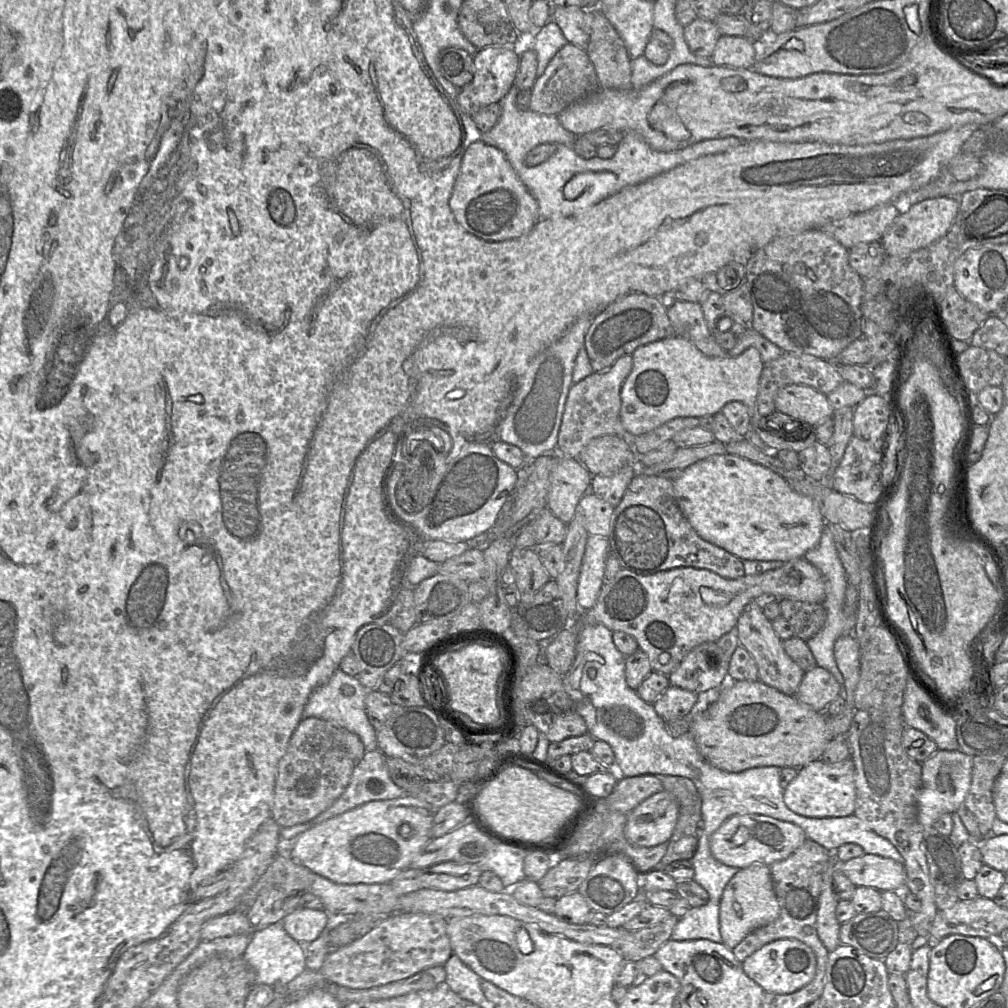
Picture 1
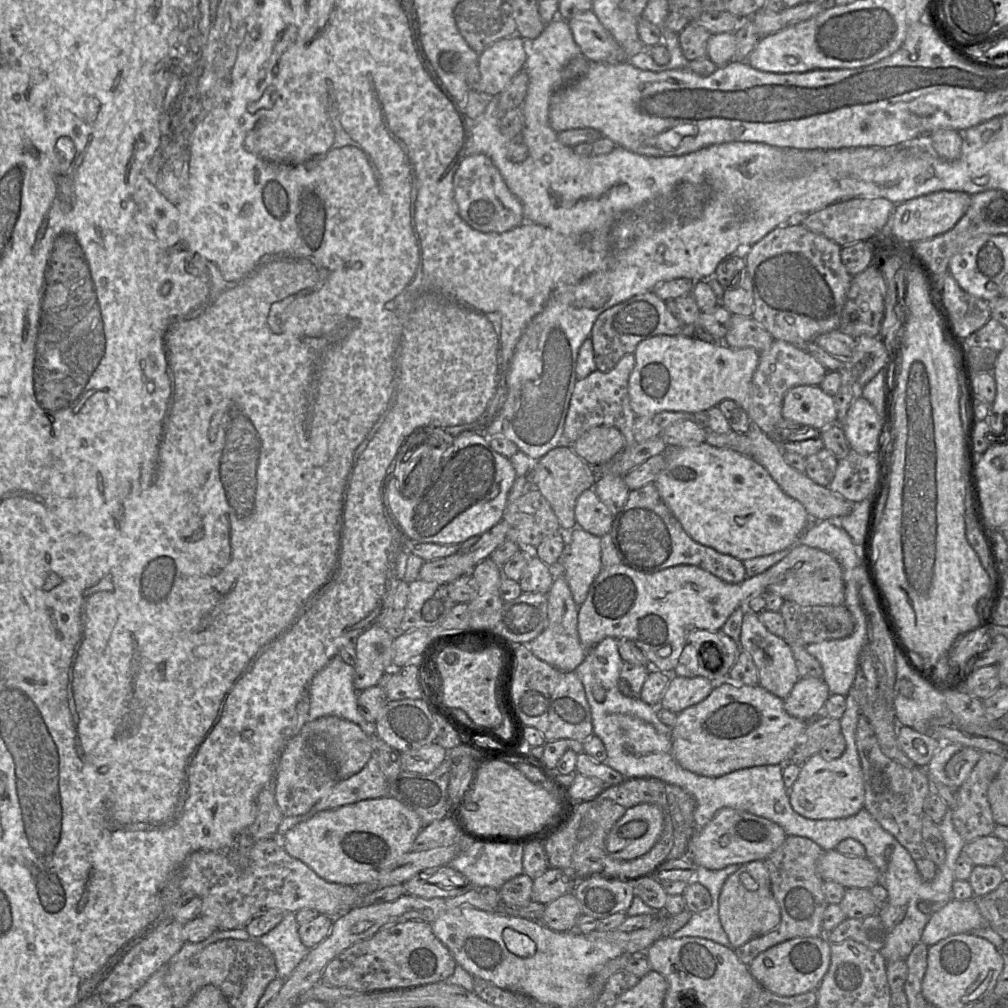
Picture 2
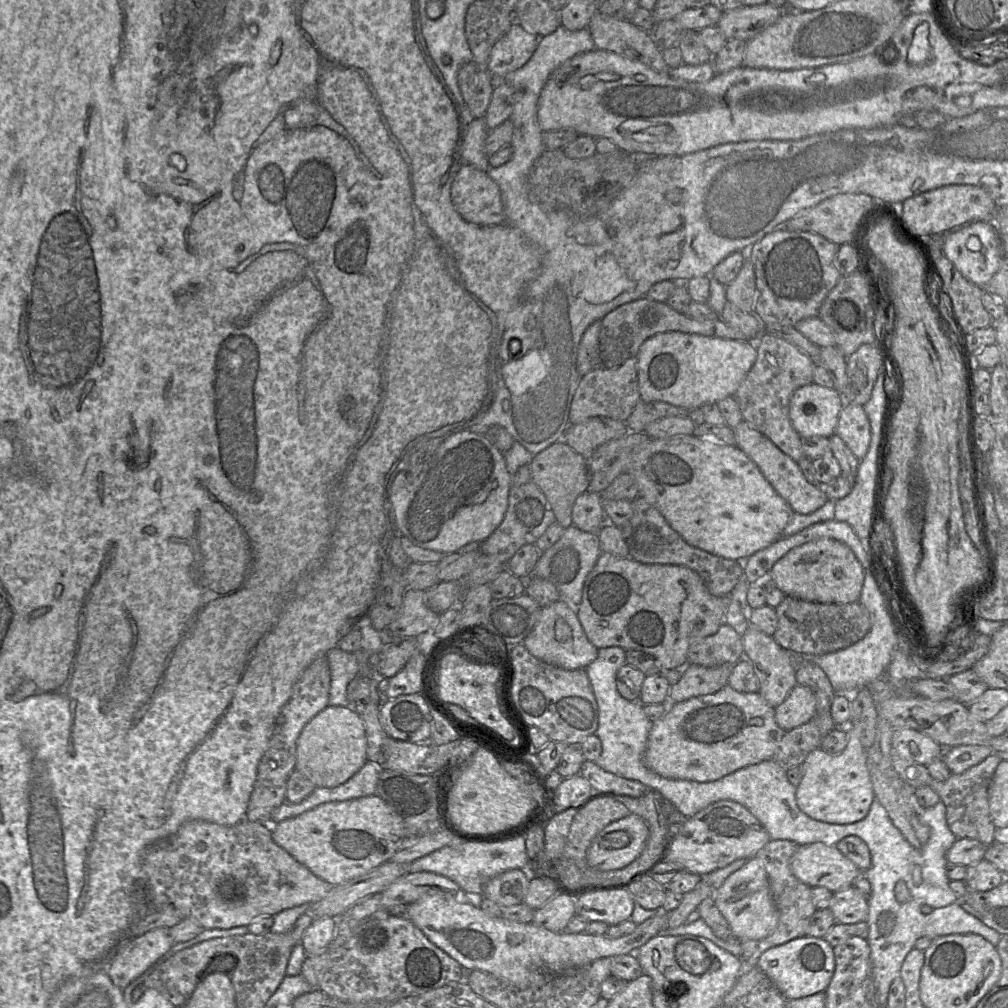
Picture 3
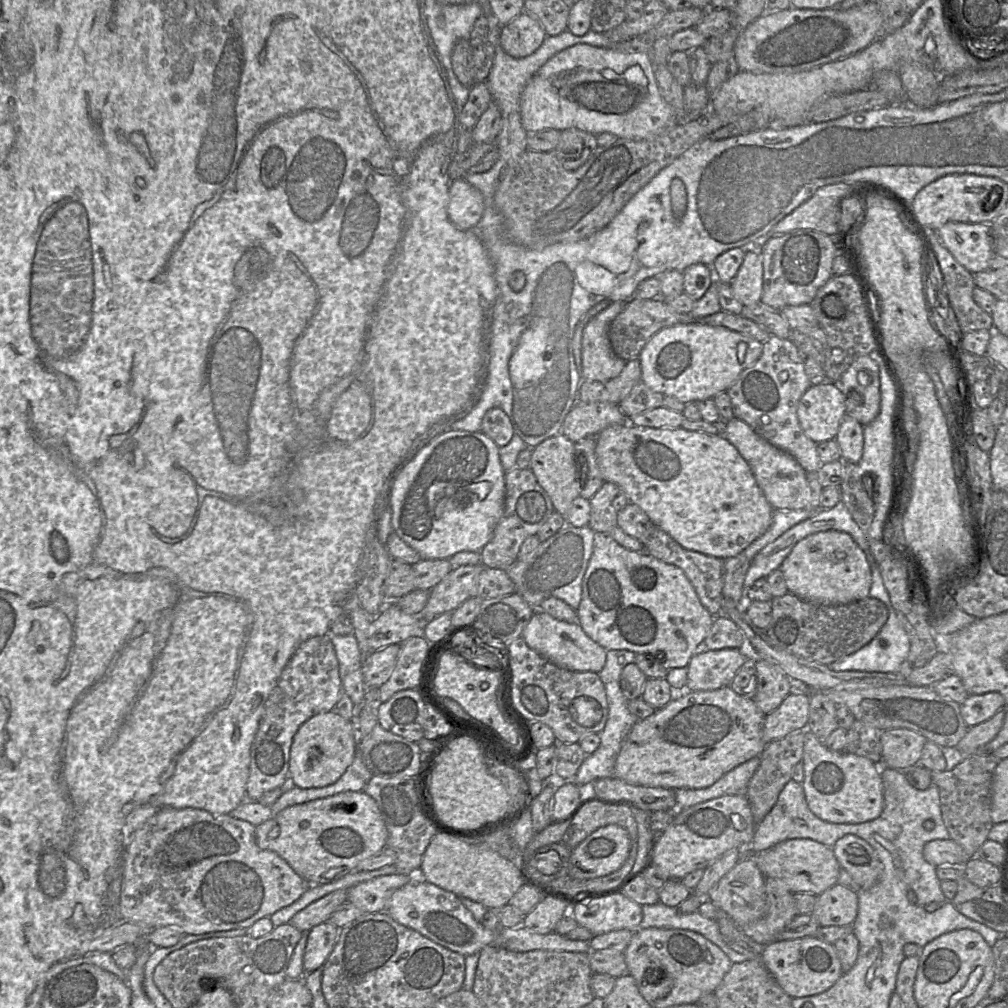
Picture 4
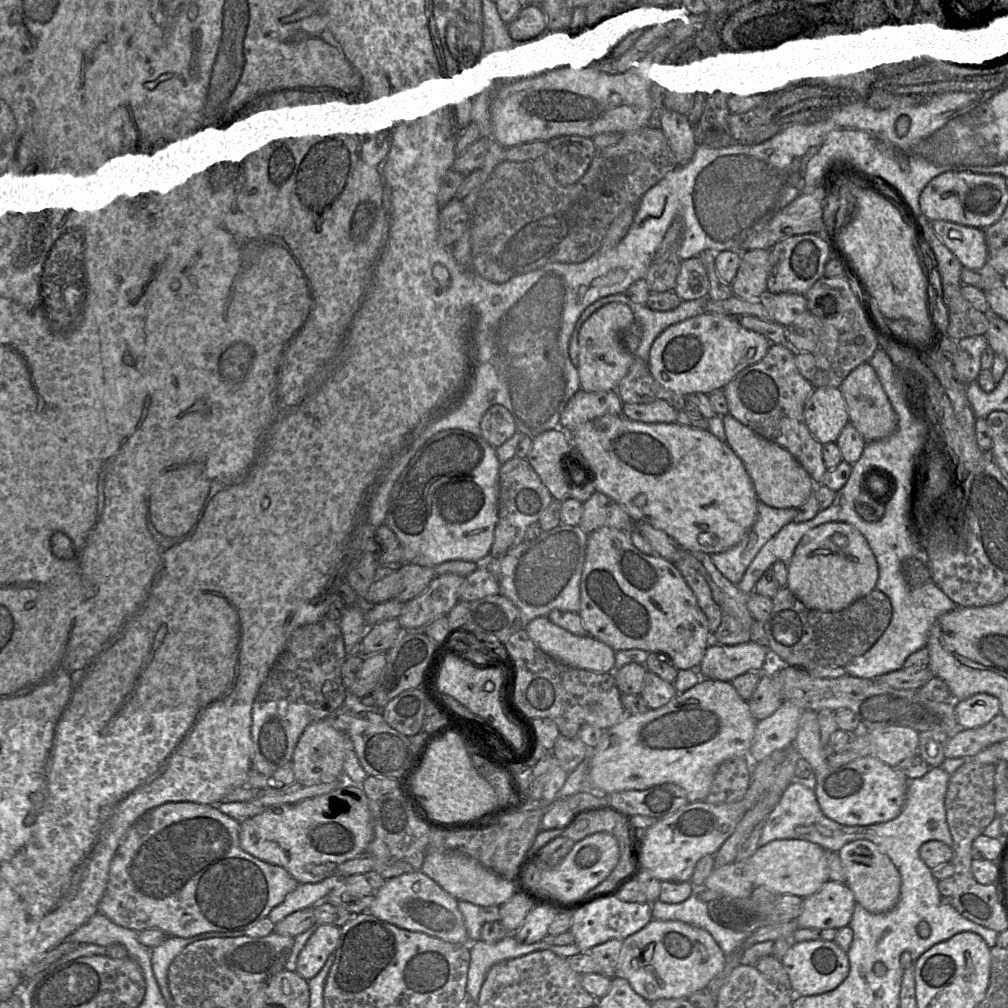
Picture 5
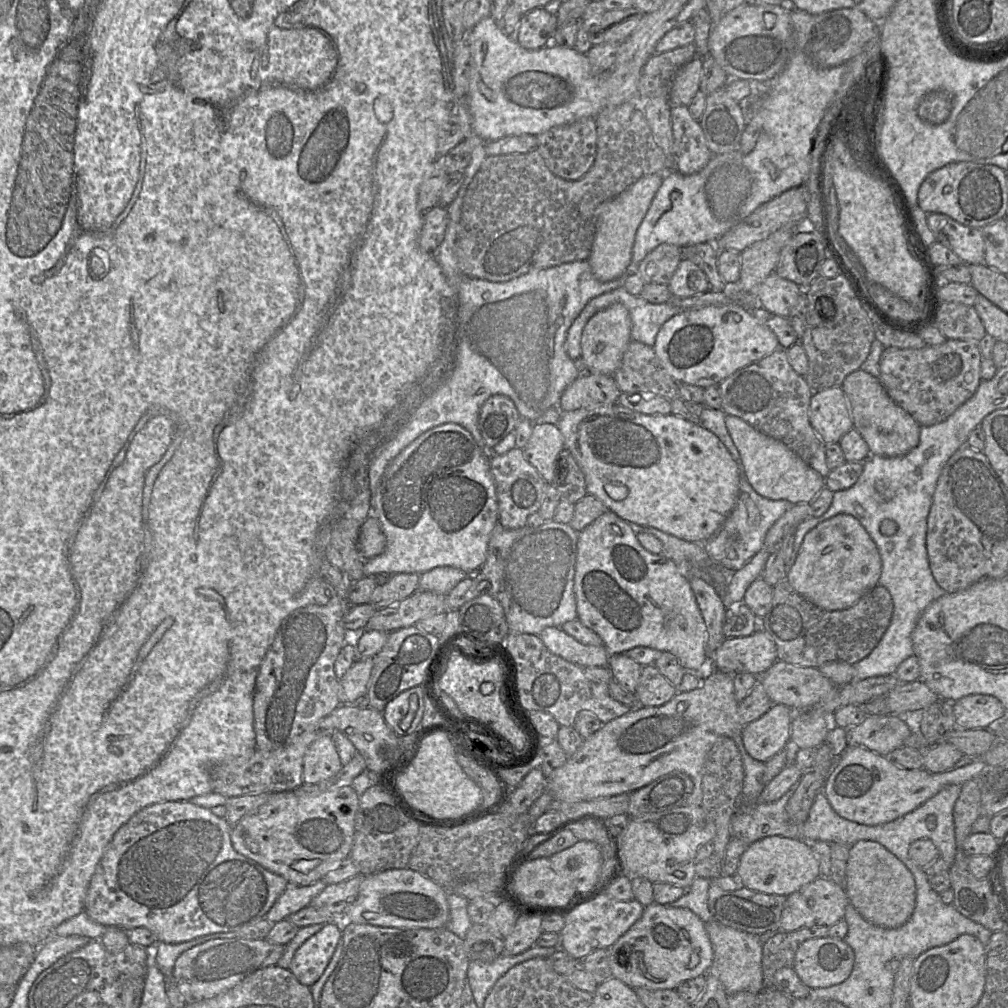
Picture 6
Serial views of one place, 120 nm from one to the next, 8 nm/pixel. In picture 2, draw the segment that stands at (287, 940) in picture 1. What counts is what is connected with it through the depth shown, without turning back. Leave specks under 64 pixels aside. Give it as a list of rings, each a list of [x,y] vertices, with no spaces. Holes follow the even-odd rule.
[[[287,913],[276,927],[258,938],[272,953],[278,978],[282,980],[292,974],[310,951],[301,942],[298,926],[295,913]]]

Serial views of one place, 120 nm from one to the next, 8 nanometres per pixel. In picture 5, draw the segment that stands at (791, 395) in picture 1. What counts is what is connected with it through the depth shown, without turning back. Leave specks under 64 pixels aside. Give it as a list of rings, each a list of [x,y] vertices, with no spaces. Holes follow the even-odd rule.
[[[818,387],[804,405],[805,422],[812,435],[822,444],[836,442],[842,429],[849,423],[848,409],[839,388]]]

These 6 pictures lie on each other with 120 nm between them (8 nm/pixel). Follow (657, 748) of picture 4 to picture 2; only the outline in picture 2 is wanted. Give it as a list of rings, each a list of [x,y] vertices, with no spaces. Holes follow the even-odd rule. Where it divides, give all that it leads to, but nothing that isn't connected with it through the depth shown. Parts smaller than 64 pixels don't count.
[[[723,680],[715,685],[710,695],[702,702],[677,714],[675,726],[671,730],[672,755],[685,770],[706,777],[720,777],[755,766],[784,766],[795,749],[798,738],[803,734],[807,722],[790,716],[784,709],[784,700],[759,684],[745,686]]]

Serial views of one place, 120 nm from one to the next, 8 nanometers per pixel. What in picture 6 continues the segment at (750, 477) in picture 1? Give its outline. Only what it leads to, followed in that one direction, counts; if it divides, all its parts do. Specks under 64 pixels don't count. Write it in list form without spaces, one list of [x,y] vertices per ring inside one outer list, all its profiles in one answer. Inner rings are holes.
[[[609,404],[561,412],[556,426],[564,437],[564,448],[572,454],[584,475],[587,494],[598,498],[609,511],[634,527],[652,527],[687,542],[703,543],[720,530],[736,505],[741,479],[740,467],[722,441],[701,424],[684,420],[672,413],[646,415],[621,407],[619,404]]]

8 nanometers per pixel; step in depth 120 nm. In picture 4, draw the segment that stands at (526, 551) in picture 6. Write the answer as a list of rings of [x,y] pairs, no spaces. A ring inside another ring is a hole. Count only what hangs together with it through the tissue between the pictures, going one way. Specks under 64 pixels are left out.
[[[565,525],[527,556],[518,558],[506,572],[518,593],[530,606],[539,609],[540,603],[549,597],[556,597],[574,610],[582,598],[582,580],[593,552],[595,532],[587,525],[574,527]]]

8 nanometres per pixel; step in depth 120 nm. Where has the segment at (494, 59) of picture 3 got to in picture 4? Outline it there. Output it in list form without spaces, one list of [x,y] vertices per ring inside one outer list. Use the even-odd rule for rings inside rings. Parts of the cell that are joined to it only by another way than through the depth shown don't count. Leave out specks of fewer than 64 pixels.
[[[523,12],[502,26],[499,45],[508,55],[523,58],[534,53],[546,37],[541,23],[533,15]]]

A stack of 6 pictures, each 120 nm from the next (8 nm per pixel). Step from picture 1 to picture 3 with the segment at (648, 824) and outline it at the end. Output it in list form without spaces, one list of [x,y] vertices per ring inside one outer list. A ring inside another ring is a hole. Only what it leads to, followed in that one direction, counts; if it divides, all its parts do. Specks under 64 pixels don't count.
[[[631,813],[611,822],[597,834],[587,850],[587,863],[600,871],[622,869],[642,853],[648,836],[646,822]]]

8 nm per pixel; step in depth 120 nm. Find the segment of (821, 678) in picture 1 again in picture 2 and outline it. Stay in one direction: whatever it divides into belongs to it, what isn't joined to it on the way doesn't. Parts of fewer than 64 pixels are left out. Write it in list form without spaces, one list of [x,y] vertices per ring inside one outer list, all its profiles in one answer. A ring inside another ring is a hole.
[[[800,678],[788,697],[784,709],[792,717],[801,721],[811,721],[820,714],[831,696],[828,685],[819,678]]]

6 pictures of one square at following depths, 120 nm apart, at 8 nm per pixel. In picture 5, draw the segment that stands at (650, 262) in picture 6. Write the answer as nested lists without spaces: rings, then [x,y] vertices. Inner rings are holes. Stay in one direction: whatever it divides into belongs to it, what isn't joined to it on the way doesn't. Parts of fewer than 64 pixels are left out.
[[[677,216],[669,226],[646,274],[650,292],[674,291],[682,262],[677,253],[683,234],[683,217]]]

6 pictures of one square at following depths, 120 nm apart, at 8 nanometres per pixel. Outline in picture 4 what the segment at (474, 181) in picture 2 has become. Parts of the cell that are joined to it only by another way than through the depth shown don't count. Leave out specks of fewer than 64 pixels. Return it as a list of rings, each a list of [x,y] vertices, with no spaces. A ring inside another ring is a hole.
[[[464,177],[454,179],[449,186],[448,218],[461,230],[472,230],[485,210],[482,193]]]

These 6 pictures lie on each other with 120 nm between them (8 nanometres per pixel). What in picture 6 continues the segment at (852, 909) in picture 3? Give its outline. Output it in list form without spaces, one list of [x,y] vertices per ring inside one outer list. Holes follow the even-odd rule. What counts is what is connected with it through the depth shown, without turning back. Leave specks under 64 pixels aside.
[[[820,876],[786,897],[781,919],[775,932],[790,932],[812,927],[831,927],[844,919],[845,908],[849,903],[844,889],[829,878]]]

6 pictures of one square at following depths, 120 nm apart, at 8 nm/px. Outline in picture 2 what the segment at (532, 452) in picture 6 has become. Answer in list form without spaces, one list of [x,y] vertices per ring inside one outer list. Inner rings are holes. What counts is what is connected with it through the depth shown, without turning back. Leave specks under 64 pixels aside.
[[[564,442],[550,450],[538,461],[534,461],[531,470],[532,484],[548,501],[564,532],[570,532],[577,525],[575,520],[577,499],[582,492],[594,487],[596,479],[597,470],[583,461]]]

